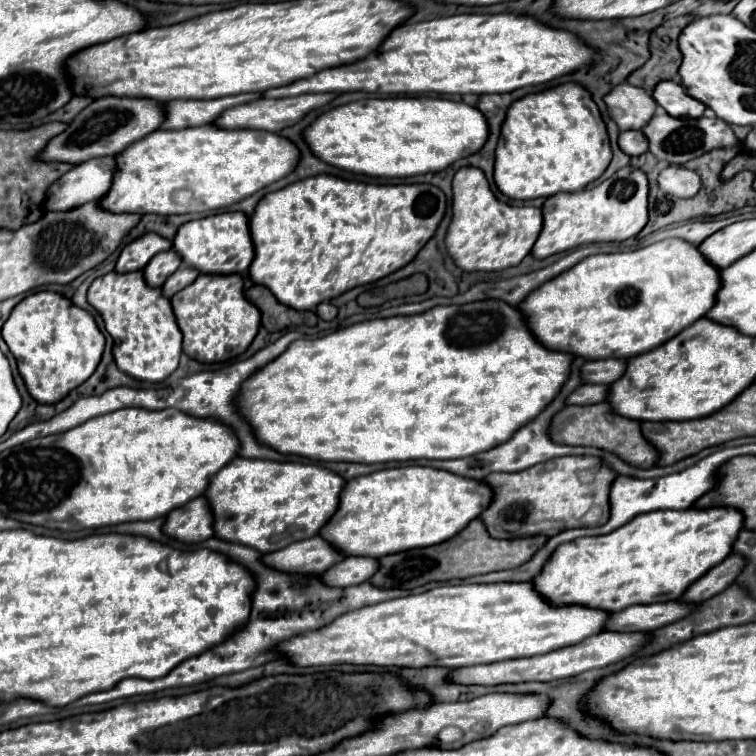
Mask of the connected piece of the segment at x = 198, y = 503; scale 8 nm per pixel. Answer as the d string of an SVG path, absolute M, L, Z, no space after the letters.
M200 496L186 506L172 510L166 516L164 532L182 542L202 542L214 536L214 512L208 508L208 498Z

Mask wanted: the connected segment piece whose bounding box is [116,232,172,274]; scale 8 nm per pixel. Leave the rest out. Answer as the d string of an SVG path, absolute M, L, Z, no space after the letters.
M152 232L144 234L122 250L122 254L116 262L116 272L126 274L126 272L142 270L158 252L166 252L170 248L172 248L170 240L166 240L158 234L152 234Z

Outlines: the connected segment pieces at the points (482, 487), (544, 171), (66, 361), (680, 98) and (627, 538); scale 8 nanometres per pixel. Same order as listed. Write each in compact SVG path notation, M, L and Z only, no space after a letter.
M428 466L384 468L346 482L346 488L340 496L340 506L332 520L320 530L320 536L324 536L346 556L382 558L382 554L396 554L414 546L434 546L438 542L444 542L446 538L452 538L458 530L462 530L462 526L466 526L466 522L478 518L478 514L482 514L482 510L490 506L492 500L494 488L474 478L458 478L458 474Z
M562 84L552 90L528 94L508 108L506 120L502 124L502 136L496 146L494 184L512 200L532 200L540 196L552 196L556 192L576 192L596 180L610 164L610 158L608 134L598 106L582 86Z
M36 292L36 294L30 294L28 298L24 298L12 310L10 318L6 320L6 324L2 328L2 336L4 336L4 342L8 344L10 352L14 354L14 358L18 362L20 376L24 378L24 384L26 384L30 396L38 404L60 402L74 388L84 384L94 374L96 366L100 364L100 358L104 352L104 342L106 342L104 334L98 330L94 318L86 310L78 308L68 298L64 298L56 292Z
M660 82L656 84L652 98L658 102L660 108L666 110L666 114L674 118L698 118L704 112L704 104L690 98L686 90L680 84L674 82Z
M658 510L632 518L626 526L606 536L576 538L570 544L560 546L546 562L542 574L534 578L536 590L556 606L582 604L590 608L602 608L608 612L620 612L632 604L652 604L678 600L682 594L702 578L710 568L718 566L730 552L742 532L742 514L738 510Z

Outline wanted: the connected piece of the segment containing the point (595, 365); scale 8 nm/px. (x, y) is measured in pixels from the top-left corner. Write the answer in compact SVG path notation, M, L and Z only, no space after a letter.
M670 238L632 252L588 256L536 288L520 310L546 348L592 360L582 366L584 382L610 386L624 374L624 358L654 350L704 318L718 290L720 268L708 262L698 246Z

